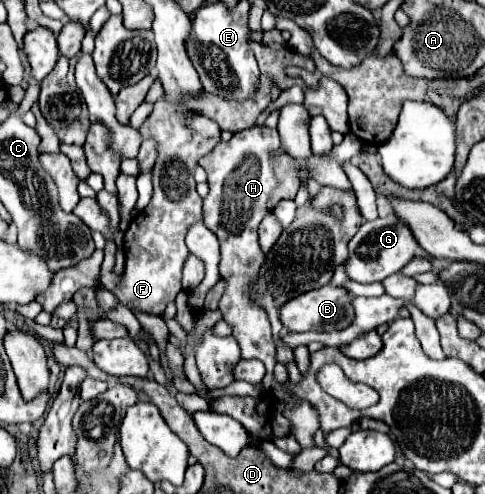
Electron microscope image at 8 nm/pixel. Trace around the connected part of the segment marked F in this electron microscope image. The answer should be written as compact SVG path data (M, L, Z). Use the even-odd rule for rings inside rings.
M157 100L155 110L139 128L143 138L155 138L159 158L153 168L153 198L137 218L131 220L125 232L125 272L121 282L113 288L119 304L133 312L147 312L159 316L169 302L181 292L181 268L189 256L185 246L185 232L189 224L203 220L203 200L195 190L193 170L201 156L211 152L219 142L219 126L207 116L187 116L175 104Z

